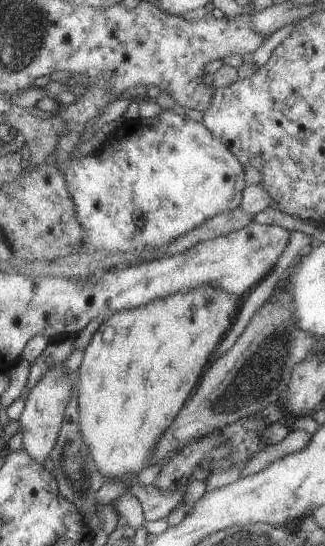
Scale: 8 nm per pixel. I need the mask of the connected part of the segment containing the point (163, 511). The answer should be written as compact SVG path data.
M130 473L119 480L127 485L125 492L139 500L145 521L163 519L175 505L180 504L183 494L179 490L161 491L153 485L136 483L136 477L136 473Z

